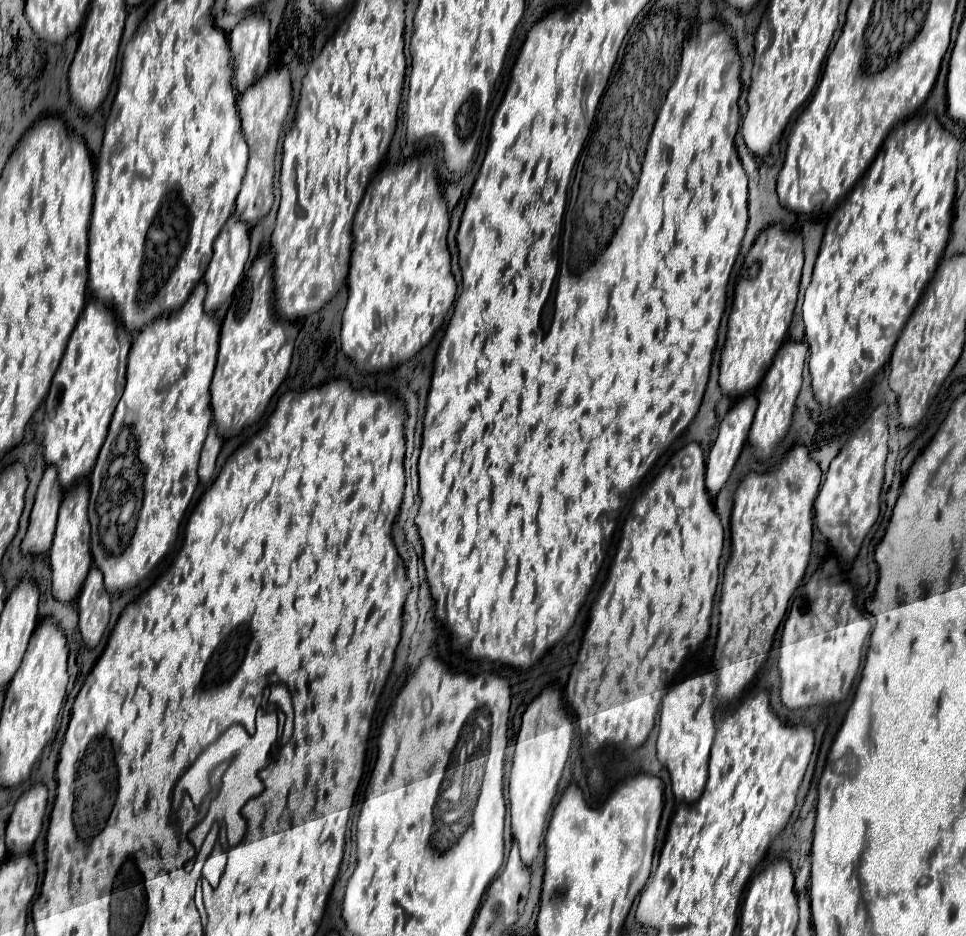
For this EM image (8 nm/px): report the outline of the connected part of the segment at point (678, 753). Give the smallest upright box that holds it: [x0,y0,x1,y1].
[658,673,714,803]

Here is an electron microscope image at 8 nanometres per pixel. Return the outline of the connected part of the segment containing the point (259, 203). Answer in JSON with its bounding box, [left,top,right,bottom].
[236,67,292,227]

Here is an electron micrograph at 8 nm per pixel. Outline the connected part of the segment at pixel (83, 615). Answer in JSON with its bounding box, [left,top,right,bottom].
[78,565,110,649]

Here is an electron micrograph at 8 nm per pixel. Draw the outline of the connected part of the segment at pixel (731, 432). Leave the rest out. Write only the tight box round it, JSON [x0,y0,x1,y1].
[706,395,758,497]

